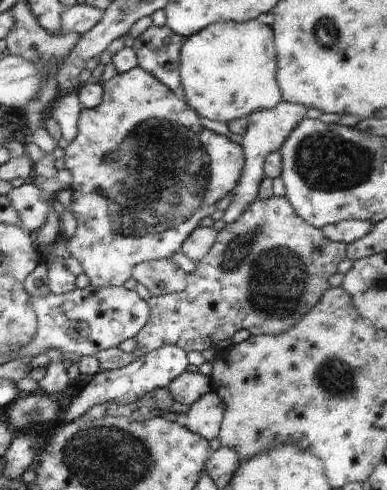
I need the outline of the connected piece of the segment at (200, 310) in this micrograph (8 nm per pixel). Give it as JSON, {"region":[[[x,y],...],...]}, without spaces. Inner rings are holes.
{"region":[[[285,195],[280,197],[272,196],[267,200],[258,198],[252,203],[252,205],[250,205],[250,207],[248,207],[248,209],[246,209],[246,213],[241,215],[238,221],[226,225],[219,231],[218,241],[216,241],[214,247],[210,249],[210,253],[208,253],[202,261],[197,261],[198,267],[196,267],[194,273],[187,274],[188,285],[184,291],[163,296],[151,296],[148,299],[152,315],[148,325],[146,325],[146,327],[135,337],[135,343],[137,345],[134,353],[136,357],[139,358],[140,356],[145,356],[147,353],[156,351],[167,345],[180,346],[186,351],[186,353],[191,351],[202,353],[202,351],[216,349],[216,345],[218,345],[220,341],[231,339],[231,337],[234,337],[238,331],[242,330],[249,331],[252,336],[282,335],[282,333],[286,333],[288,329],[292,329],[302,317],[306,317],[306,315],[308,315],[308,313],[320,303],[320,300],[325,293],[331,288],[328,279],[330,279],[331,275],[338,273],[338,263],[347,258],[347,244],[344,242],[330,241],[328,237],[324,237],[324,231],[322,231],[322,228],[314,227],[313,225],[310,225],[309,222],[304,221],[304,219],[296,213],[294,206],[288,201],[288,199],[286,199]]]}

